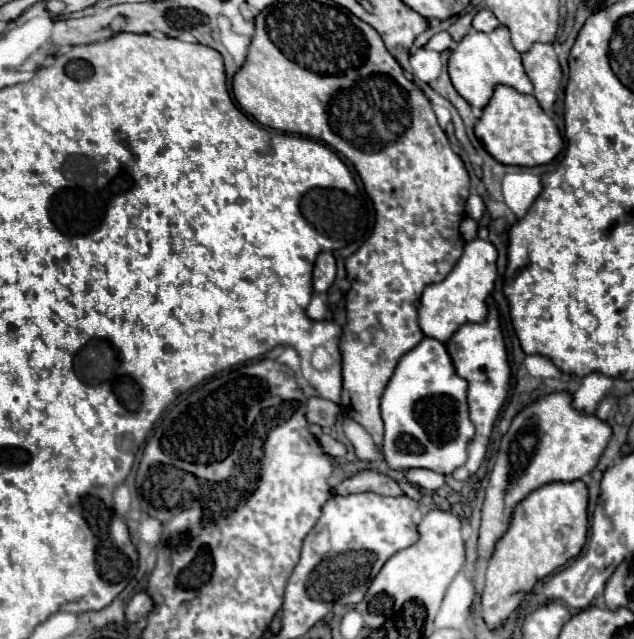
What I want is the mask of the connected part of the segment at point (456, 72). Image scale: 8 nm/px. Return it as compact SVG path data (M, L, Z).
M497 27L491 33L467 33L455 51L451 51L449 57L449 75L453 81L453 87L459 91L461 97L465 97L473 107L483 109L491 95L495 85L509 85L517 89L519 93L533 93L533 83L529 81L521 55L515 51L515 47L509 41L509 29L507 27Z

